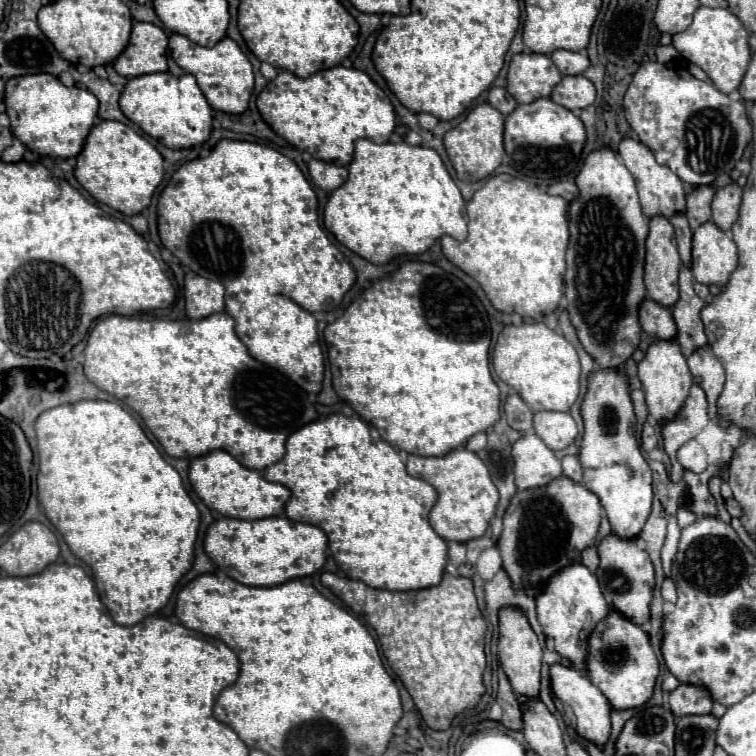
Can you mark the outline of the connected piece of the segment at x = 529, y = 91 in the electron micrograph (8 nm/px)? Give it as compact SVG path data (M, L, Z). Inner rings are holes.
M520 52L512 56L512 62L508 66L508 76L506 76L506 90L514 96L518 104L530 104L538 98L548 98L552 88L562 80L558 68L546 54L536 54L536 52Z

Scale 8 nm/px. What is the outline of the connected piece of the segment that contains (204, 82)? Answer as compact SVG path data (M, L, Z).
M172 34L168 40L168 72L172 76L192 74L208 104L216 110L222 110L226 114L242 114L248 108L248 100L254 88L252 64L240 46L230 38L222 38L212 48L204 48L190 42L186 36Z

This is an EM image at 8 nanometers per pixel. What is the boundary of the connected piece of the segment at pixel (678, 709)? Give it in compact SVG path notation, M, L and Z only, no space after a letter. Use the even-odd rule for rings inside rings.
M680 684L668 698L670 710L674 716L690 716L690 714L710 714L712 698L706 690L698 690L690 684Z

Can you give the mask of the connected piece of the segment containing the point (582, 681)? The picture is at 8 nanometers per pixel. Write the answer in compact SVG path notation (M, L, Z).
M552 664L550 666L550 680L552 680L552 694L554 694L554 704L558 712L562 714L566 726L572 726L578 736L602 746L608 736L610 736L610 704L606 696L578 670L562 664Z

